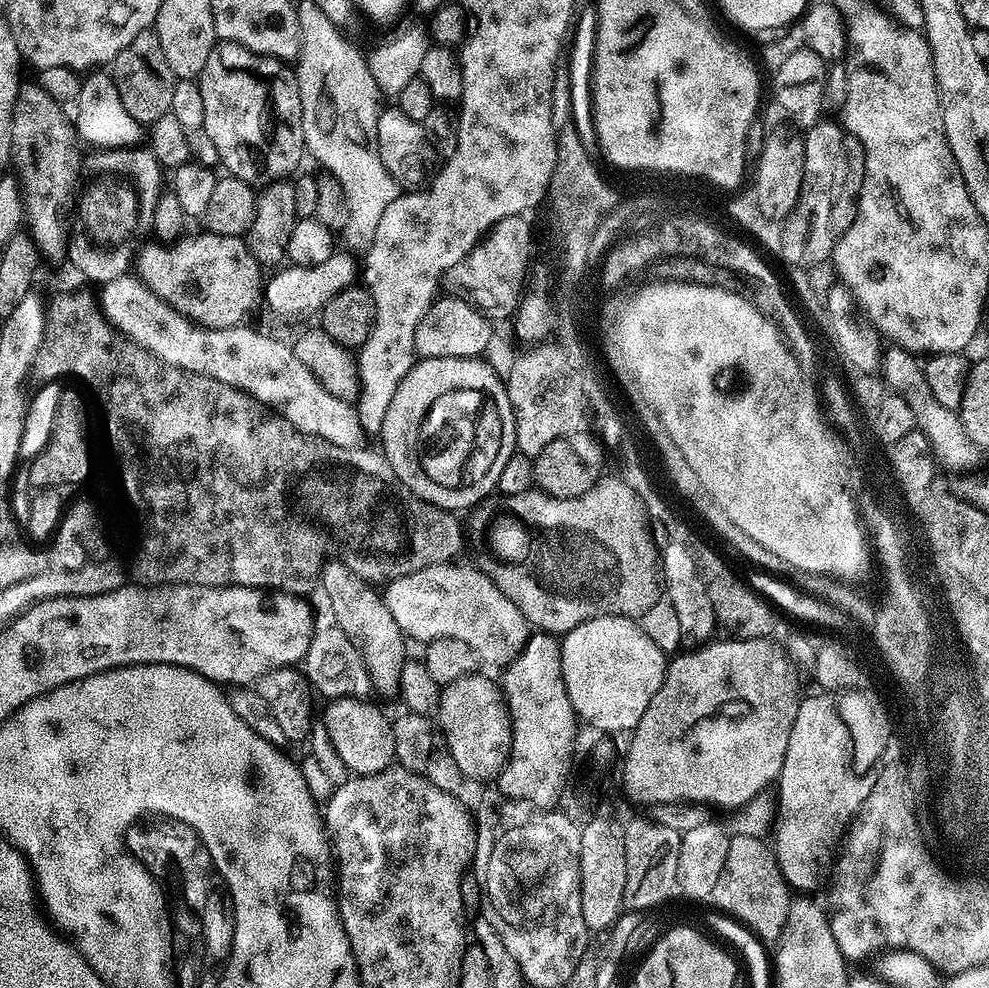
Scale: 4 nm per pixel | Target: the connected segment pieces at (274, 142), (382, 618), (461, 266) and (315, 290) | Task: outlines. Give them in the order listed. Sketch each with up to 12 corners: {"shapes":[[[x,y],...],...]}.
{"shapes":[[[220,42],[202,131],[263,186],[305,159],[296,74]],[[343,559],[319,587],[373,687],[399,697],[404,632],[381,593]],[[524,214],[502,218],[446,273],[451,295],[507,321],[534,256]],[[337,250],[318,266],[273,271],[263,303],[284,320],[315,317],[357,283],[358,260]]]}

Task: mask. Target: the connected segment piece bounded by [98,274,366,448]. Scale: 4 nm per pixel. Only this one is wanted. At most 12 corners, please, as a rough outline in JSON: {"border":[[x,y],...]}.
{"border":[[139,275],[98,308],[162,362],[240,388],[299,432],[359,448],[355,407],[292,344],[205,328]]}

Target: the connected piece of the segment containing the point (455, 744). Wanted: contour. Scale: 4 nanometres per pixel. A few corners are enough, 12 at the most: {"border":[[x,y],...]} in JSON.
{"border":[[473,674],[443,685],[438,723],[469,781],[512,749],[504,693]]}

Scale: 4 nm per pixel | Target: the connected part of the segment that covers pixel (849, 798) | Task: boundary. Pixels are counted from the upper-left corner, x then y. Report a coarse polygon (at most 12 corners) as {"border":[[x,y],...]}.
{"border":[[805,695],[778,781],[789,889],[826,884],[873,778],[832,700]]}

